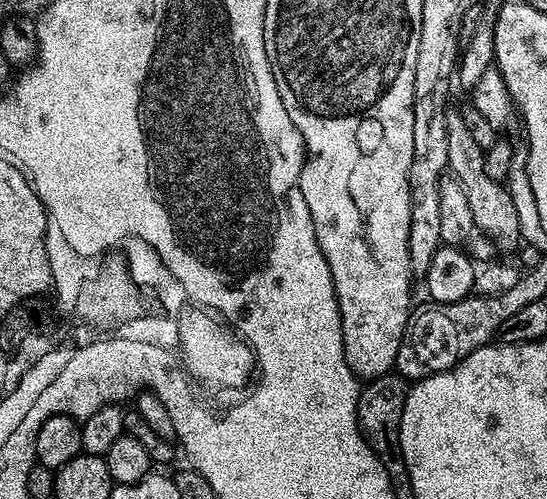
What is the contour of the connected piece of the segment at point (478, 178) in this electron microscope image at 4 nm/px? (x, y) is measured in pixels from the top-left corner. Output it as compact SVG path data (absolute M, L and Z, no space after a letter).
M450 108L446 112L446 156L451 177L460 179L462 192L466 192L466 201L470 203L470 212L474 212L477 231L485 234L497 251L515 251L522 242L518 228L518 211L514 208L514 200L510 200L507 185L486 176L485 153L485 150L478 148L463 113L459 109Z

